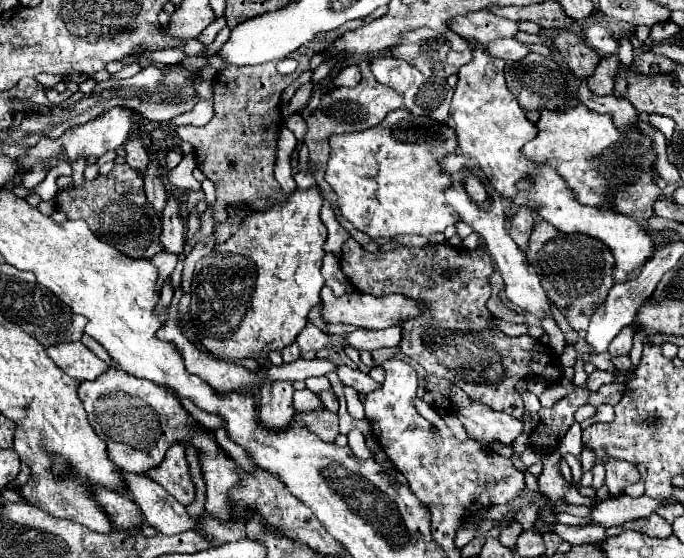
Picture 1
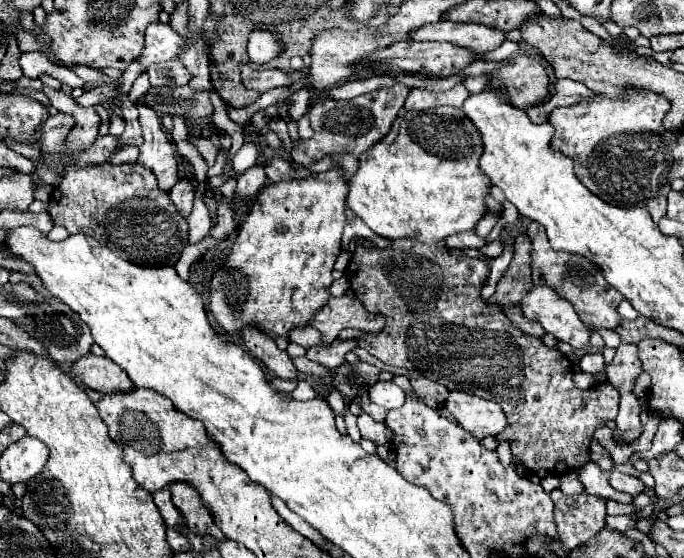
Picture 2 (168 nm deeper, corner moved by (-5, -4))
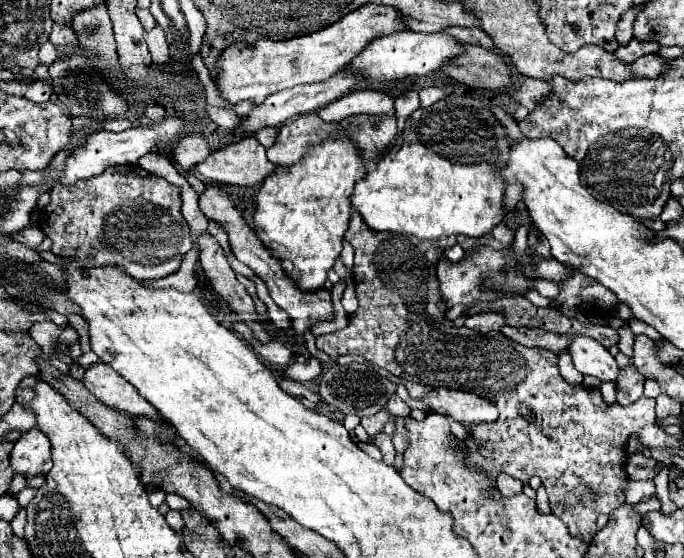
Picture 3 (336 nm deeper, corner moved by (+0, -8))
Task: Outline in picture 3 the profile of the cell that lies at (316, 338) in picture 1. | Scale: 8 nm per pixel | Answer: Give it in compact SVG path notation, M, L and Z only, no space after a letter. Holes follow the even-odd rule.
M308 358L304 362L294 362L286 368L286 376L296 382L308 382L314 380L322 372L322 364L316 358Z

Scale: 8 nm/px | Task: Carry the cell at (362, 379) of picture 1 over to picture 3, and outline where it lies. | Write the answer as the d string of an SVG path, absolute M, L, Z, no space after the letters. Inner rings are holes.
M390 396L388 404L386 404L386 410L394 416L408 416L410 414L410 408L398 396Z

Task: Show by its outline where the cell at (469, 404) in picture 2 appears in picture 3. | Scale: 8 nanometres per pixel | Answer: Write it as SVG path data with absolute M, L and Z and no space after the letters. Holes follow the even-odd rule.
M434 388L426 394L426 398L422 398L422 402L432 410L460 422L464 428L498 420L498 408L490 400L480 398L472 392Z

